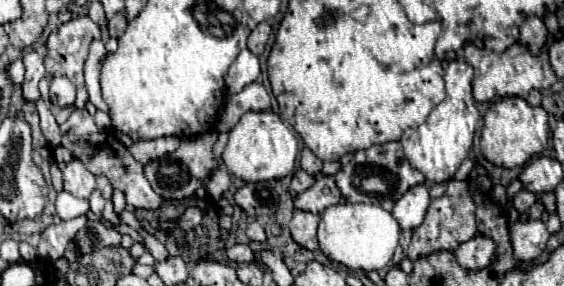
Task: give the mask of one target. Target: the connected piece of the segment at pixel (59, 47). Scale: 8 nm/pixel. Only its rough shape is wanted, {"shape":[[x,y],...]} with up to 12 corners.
{"shape":[[89,16],[73,18],[47,38],[45,70],[77,88],[73,106],[43,100],[57,124],[87,102],[83,64],[101,36]]}

